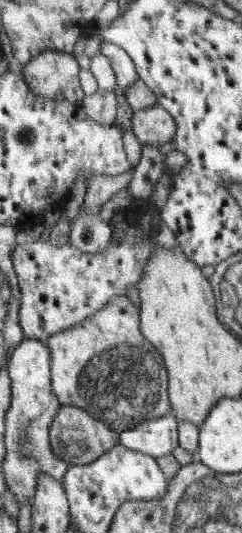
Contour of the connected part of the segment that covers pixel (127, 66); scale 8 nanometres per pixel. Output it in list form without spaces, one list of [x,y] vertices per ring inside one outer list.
[[[103,39],[100,52],[104,53],[105,57],[110,61],[112,70],[117,77],[117,82],[122,86],[122,89],[128,91],[130,86],[134,86],[136,82],[140,81],[139,72],[136,70],[130,54],[120,46]]]

